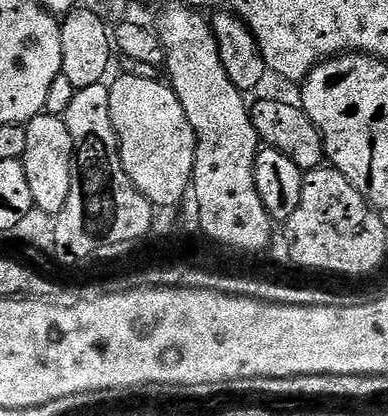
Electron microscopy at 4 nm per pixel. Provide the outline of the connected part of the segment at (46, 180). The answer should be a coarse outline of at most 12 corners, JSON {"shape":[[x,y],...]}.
{"shape":[[60,115],[25,125],[33,207],[56,218],[71,194],[73,143]]}

